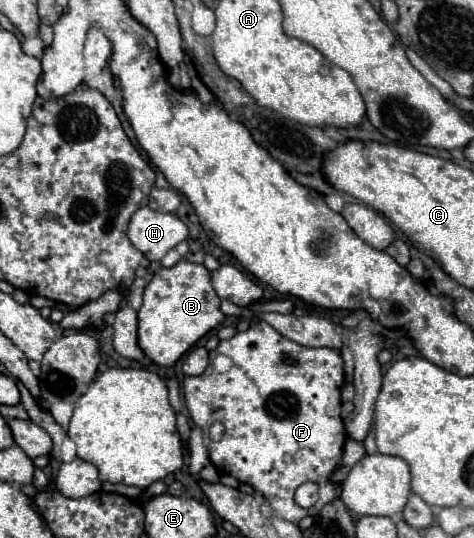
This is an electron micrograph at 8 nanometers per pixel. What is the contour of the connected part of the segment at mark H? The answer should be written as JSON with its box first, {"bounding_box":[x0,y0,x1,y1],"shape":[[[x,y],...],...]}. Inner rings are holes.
{"bounding_box":[128,206,188,262],"shape":[[[148,206],[140,208],[128,224],[130,242],[150,262],[160,262],[164,254],[172,250],[178,242],[186,240],[186,236],[188,226],[176,214],[156,212]]]}

